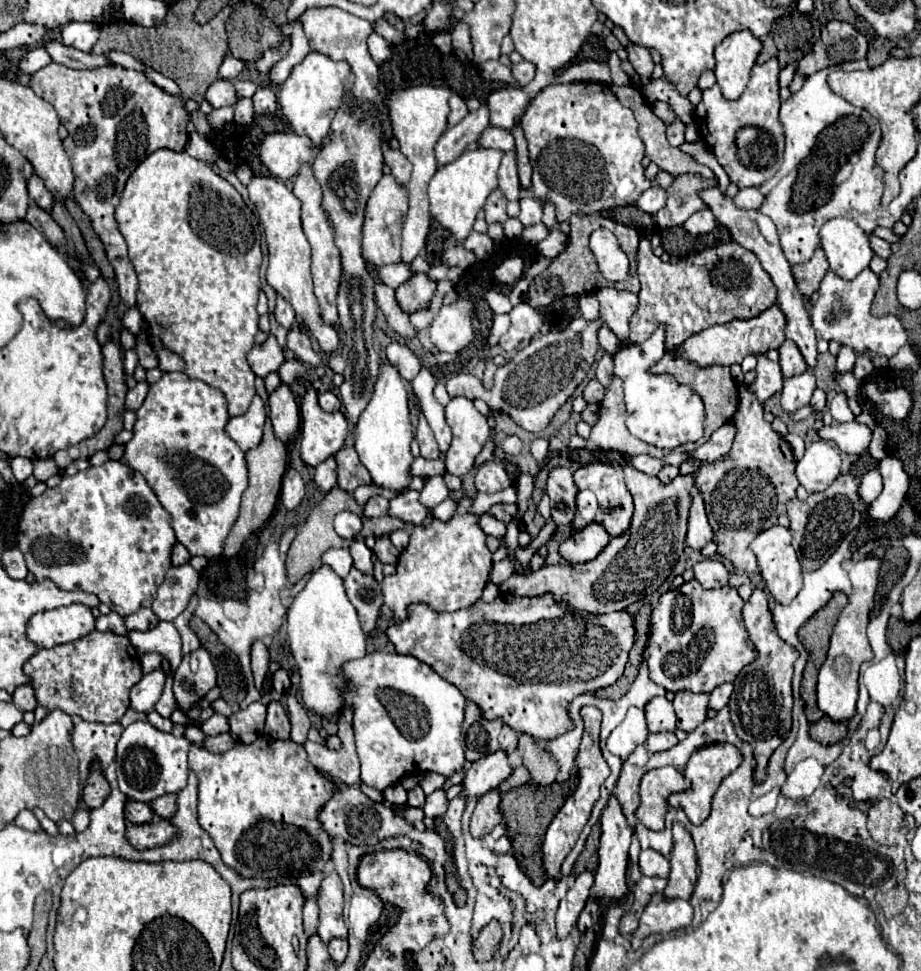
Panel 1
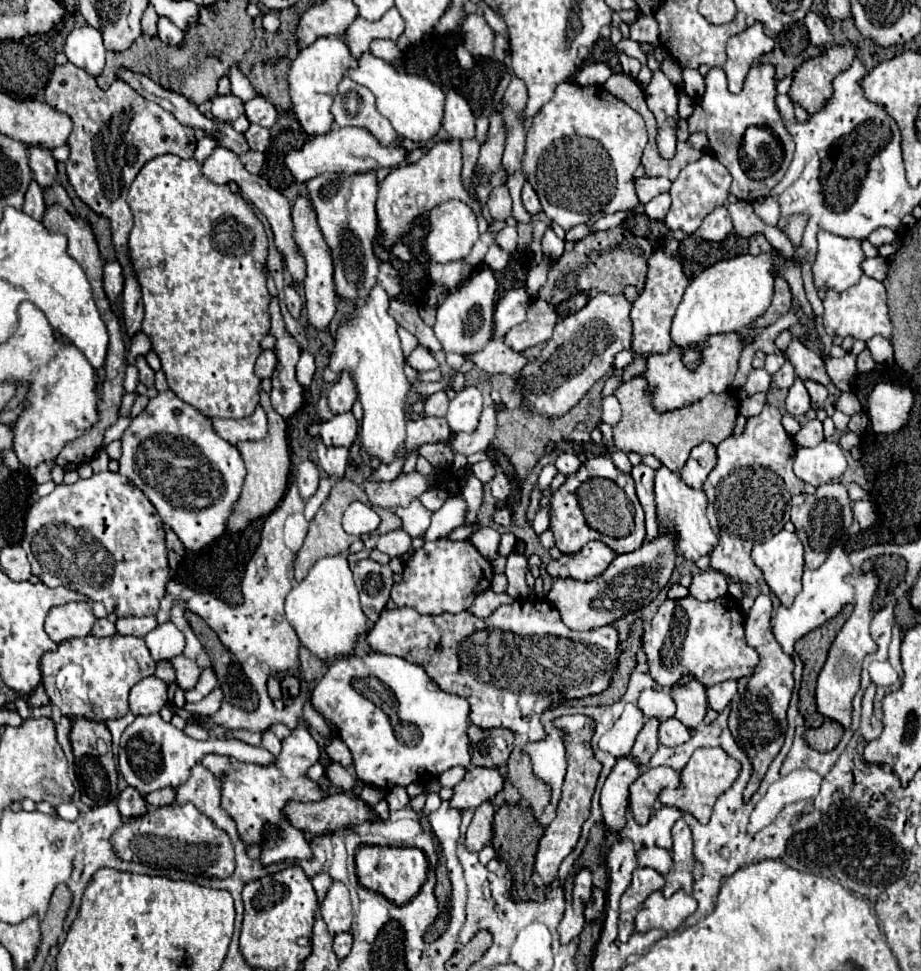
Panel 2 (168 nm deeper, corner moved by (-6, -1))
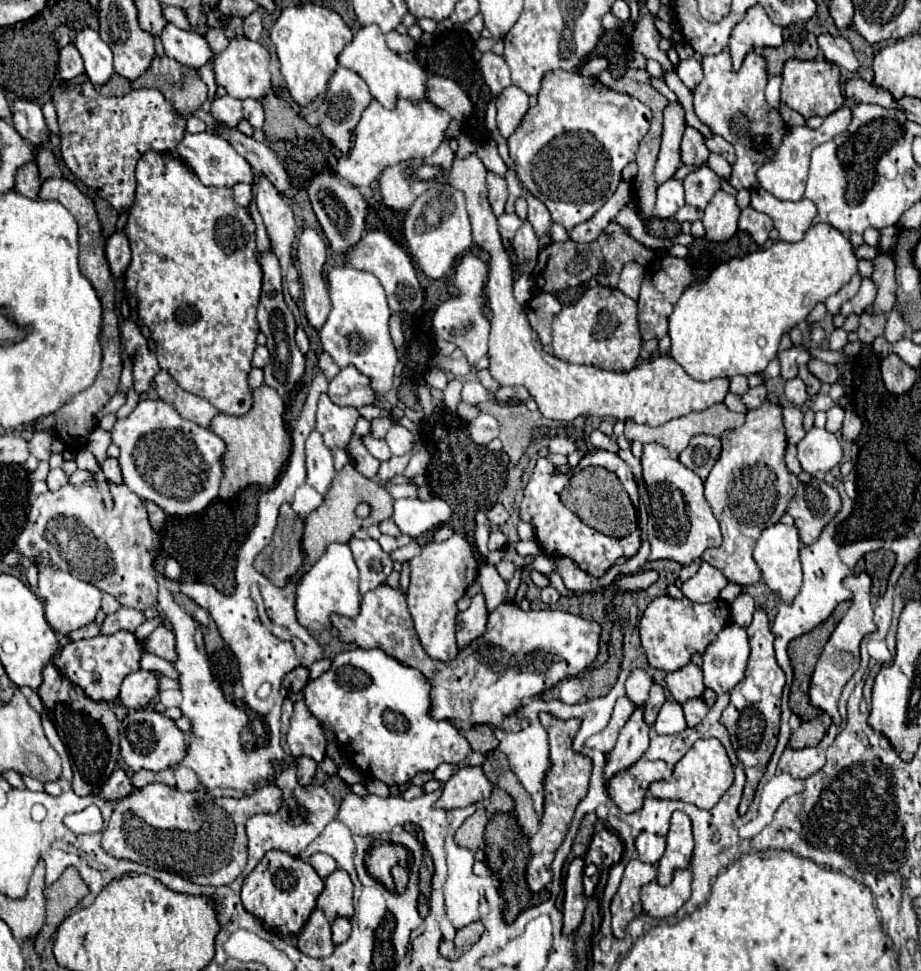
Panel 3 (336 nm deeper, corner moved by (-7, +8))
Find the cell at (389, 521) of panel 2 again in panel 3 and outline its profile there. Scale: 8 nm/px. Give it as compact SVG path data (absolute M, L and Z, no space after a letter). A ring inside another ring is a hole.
M347 463L333 479L325 501L319 509L315 509L313 513L307 515L305 519L305 533L303 533L303 549L307 553L307 565L313 565L315 561L319 561L319 557L323 555L323 549L327 549L327 545L331 543L349 543L349 539L353 537L353 533L361 527L369 527L369 525L379 525L381 521L389 519L393 513L393 497L387 493L387 489L383 485L379 485L379 481L375 479L367 479L363 477L355 465ZM359 503L367 503L371 507L371 515L369 517L357 517L355 515L355 507Z

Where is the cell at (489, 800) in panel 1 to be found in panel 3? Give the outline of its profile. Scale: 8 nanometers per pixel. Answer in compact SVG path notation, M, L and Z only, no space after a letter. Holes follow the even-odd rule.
M479 805L477 811L457 829L455 833L455 843L459 847L465 847L465 849L471 849L471 851L477 851L477 849L485 849L485 841L483 841L483 831L487 827L487 811Z

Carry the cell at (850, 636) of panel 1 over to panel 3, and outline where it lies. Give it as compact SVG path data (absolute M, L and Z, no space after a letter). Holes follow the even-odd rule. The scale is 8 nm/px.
M861 573L861 575L849 575L845 579L845 585L847 589L851 589L853 593L853 599L851 599L851 607L849 611L843 615L843 619L839 621L839 625L835 627L833 635L829 637L817 665L815 665L815 671L813 671L813 677L811 677L811 687L809 687L809 701L823 709L835 725L841 723L841 717L839 717L839 711L837 711L837 701L841 697L841 691L845 687L845 683L853 677L853 673L857 671L859 667L859 643L861 639L867 635L867 633L873 633L877 629L877 625L873 623L873 609L871 609L871 603L869 603L869 587L871 587L871 577L867 573Z

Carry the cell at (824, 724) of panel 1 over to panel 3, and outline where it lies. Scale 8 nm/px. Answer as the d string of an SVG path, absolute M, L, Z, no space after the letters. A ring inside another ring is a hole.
M821 713L819 717L815 717L811 721L803 721L801 727L797 731L793 731L793 735L789 739L789 747L803 749L803 747L817 745L823 739L823 735L827 733L829 725L831 725L831 717L827 713Z

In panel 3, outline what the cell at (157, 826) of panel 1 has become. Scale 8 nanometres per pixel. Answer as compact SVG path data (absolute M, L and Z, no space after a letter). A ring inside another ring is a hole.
M155 783L143 789L133 789L127 797L115 803L109 825L103 831L101 845L115 859L127 859L143 863L153 869L177 873L183 879L197 885L229 885L241 875L241 871L247 865L247 841L241 841L245 821L255 813L275 813L279 805L281 805L281 791L275 785L259 787L251 795L245 795L241 799L227 799L227 797L213 797L207 791L183 793L163 783Z

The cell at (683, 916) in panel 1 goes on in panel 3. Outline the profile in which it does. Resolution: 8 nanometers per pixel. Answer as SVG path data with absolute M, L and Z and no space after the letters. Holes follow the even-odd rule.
M677 869L671 885L661 887L659 883L647 883L641 889L643 911L651 917L669 917L691 897L691 869Z

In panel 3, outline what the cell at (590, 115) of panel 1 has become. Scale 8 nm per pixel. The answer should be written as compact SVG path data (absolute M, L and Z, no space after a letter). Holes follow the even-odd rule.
M555 69L543 75L541 89L537 93L537 105L529 107L515 133L507 137L507 147L521 187L547 205L553 223L559 223L571 231L575 225L589 221L615 193L621 181L621 171L629 161L635 159L635 151L639 141L649 131L649 123L651 109L639 99L617 93L595 77L583 77L577 71L571 73Z

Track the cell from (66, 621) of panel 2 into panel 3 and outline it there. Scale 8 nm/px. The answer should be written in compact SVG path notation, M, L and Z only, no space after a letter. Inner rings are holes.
M41 553L33 563L37 563L37 569L39 569L37 595L39 595L39 599L45 601L45 619L55 631L67 635L69 631L75 631L95 619L97 611L101 609L101 597L103 597L103 593L95 585L91 585L87 581L79 581L71 573L61 571L51 561L49 553Z

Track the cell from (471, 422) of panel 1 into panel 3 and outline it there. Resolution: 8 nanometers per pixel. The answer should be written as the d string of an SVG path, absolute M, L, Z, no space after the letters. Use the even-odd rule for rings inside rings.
M467 381L463 385L463 403L469 403L469 405L479 405L483 401L489 399L489 391L479 383L479 381Z

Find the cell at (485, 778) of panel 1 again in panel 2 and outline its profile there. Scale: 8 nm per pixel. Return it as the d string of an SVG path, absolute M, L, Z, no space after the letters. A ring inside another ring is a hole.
M470 768L460 784L454 786L450 806L456 810L478 808L482 802L496 796L504 786L502 772L498 768Z

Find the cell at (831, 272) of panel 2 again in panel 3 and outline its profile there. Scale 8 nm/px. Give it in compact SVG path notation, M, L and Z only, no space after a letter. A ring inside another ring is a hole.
M825 223L813 225L799 243L777 241L769 249L759 249L743 259L731 259L719 265L703 283L697 281L683 291L673 315L669 317L673 341L669 353L697 381L761 373L769 361L777 357L781 337L805 321L817 303L823 303L829 295L835 295L841 287L845 287L855 273L857 257L853 255L851 241Z

